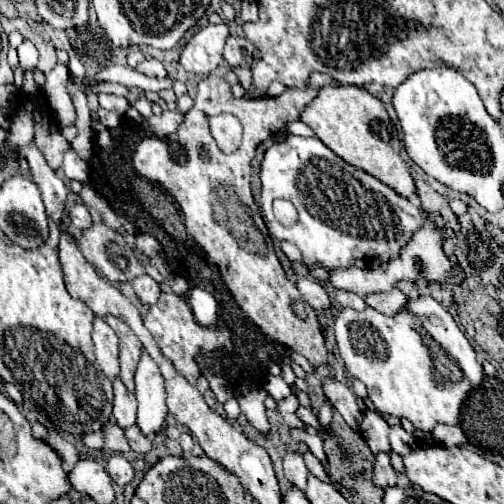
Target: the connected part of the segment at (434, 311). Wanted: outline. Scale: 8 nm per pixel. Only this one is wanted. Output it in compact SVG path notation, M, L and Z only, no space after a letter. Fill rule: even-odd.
M419 297L415 301L409 301L407 307L395 317L387 317L373 307L367 307L363 311L341 309L335 317L335 337L347 371L355 379L365 383L369 399L373 401L377 411L405 417L413 423L415 429L427 433L433 431L437 423L459 425L459 413L465 397L471 389L479 387L485 375L481 363L477 361L475 349L461 333L455 319L433 297Z

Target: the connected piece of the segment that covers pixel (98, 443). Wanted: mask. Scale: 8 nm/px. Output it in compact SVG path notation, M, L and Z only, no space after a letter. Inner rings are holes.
M97 431L97 433L89 433L89 435L83 435L81 437L83 445L89 447L89 449L101 449L103 447L103 433Z

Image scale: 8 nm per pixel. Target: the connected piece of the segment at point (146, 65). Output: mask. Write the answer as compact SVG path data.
M145 59L143 63L137 65L137 71L143 73L143 75L149 75L149 77L157 77L157 79L165 79L167 77L167 71L165 71L163 63L157 61L157 59Z

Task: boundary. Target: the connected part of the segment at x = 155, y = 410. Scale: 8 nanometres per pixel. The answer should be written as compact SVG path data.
M143 351L135 373L135 397L139 403L137 409L137 425L143 435L153 437L165 427L167 405L165 405L165 385L159 373L157 363Z

